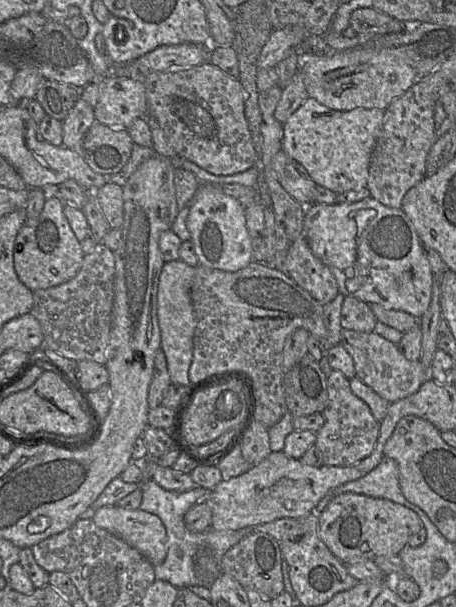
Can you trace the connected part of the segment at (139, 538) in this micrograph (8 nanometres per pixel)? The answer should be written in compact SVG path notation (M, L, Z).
M109 505L98 508L92 520L137 549L154 566L166 558L166 529L157 515L140 508L125 509Z

